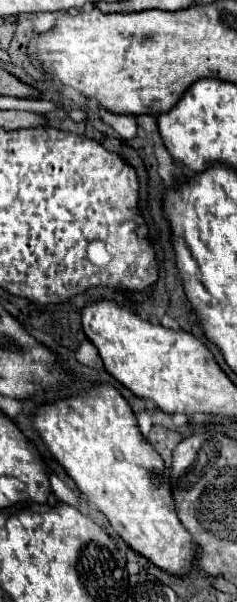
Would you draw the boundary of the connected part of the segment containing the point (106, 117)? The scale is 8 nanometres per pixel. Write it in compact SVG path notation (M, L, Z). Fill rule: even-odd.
M99 107L99 111L103 121L111 125L121 138L128 140L136 135L137 122L135 116L113 114L101 107Z

